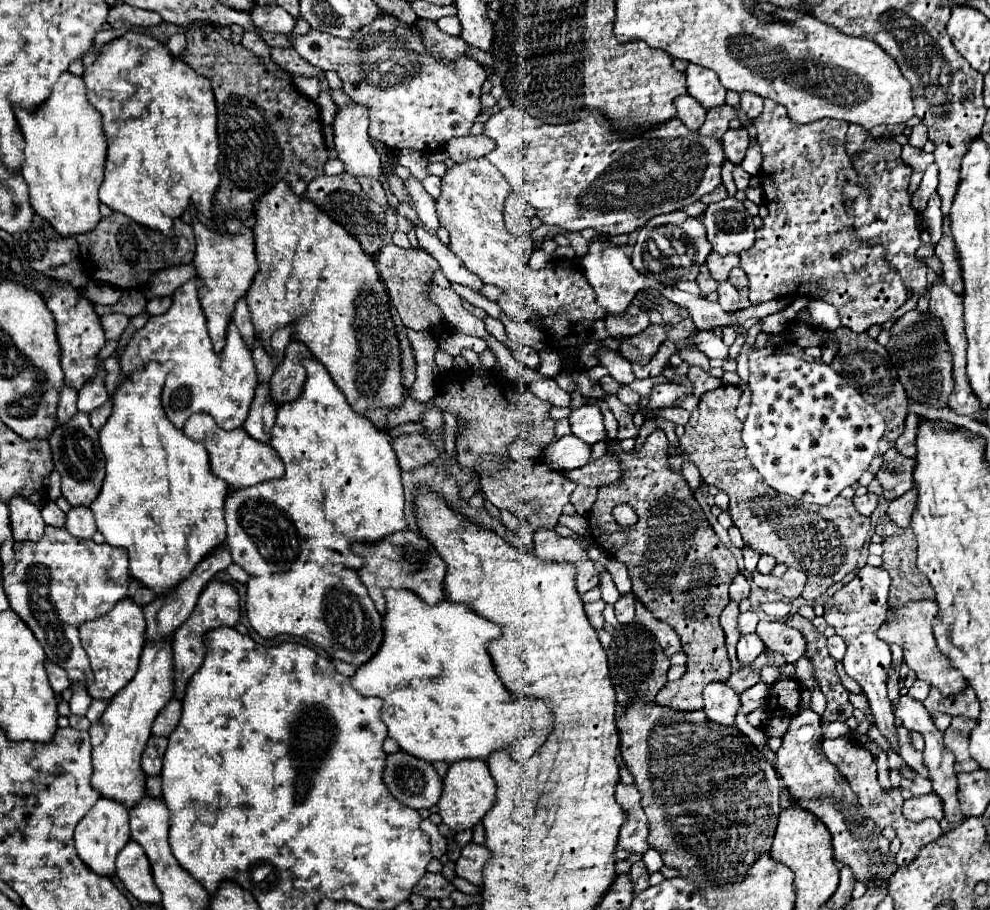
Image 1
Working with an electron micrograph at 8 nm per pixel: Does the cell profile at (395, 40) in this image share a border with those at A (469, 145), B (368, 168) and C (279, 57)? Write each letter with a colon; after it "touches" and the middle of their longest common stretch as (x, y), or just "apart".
A: touches (455, 136)
B: touches (367, 116)
C: touches (307, 60)

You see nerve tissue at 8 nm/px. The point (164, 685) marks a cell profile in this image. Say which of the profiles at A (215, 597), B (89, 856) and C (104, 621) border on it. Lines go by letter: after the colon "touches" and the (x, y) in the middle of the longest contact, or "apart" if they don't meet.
A: touches (173, 666)
B: touches (115, 800)
C: touches (136, 671)

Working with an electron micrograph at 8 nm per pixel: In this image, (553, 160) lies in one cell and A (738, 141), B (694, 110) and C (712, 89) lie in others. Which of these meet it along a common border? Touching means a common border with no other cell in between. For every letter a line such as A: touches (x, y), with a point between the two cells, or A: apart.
A: touches (721, 145)
B: touches (691, 128)
C: touches (715, 106)

